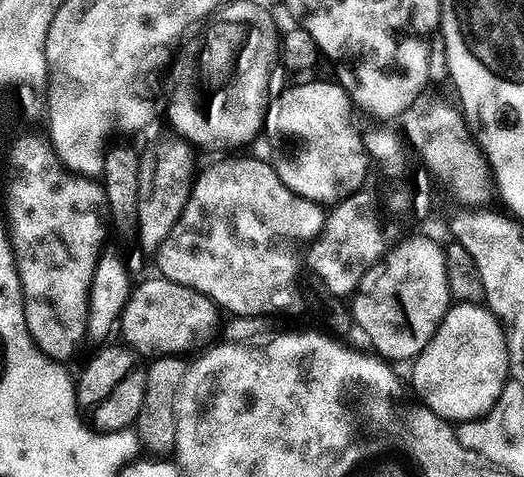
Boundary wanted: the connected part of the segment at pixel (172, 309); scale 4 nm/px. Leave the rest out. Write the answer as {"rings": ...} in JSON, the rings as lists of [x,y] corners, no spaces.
{"rings":[[[154,276],[154,278],[147,279],[146,282],[139,283],[138,286],[136,283],[130,289],[129,299],[119,319],[120,341],[130,350],[135,350],[142,356],[179,356],[185,352],[183,350],[188,346],[212,336],[213,329],[216,331],[219,326],[217,314],[219,315],[218,306],[207,296],[203,296],[183,284],[175,284],[166,278]]]}

